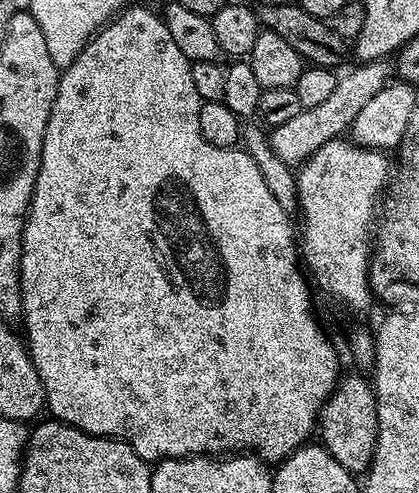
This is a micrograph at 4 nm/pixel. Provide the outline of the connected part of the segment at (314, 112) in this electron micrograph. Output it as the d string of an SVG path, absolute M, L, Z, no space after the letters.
M387 59L369 60L355 65L348 73L337 75L336 89L326 102L321 102L319 106L301 108L294 118L289 118L287 122L275 125L271 129L270 139L272 148L282 158L286 164L299 166L308 160L326 142L343 137L352 127L352 123L360 110L365 109L370 98L378 94L386 84L393 79L394 68Z

